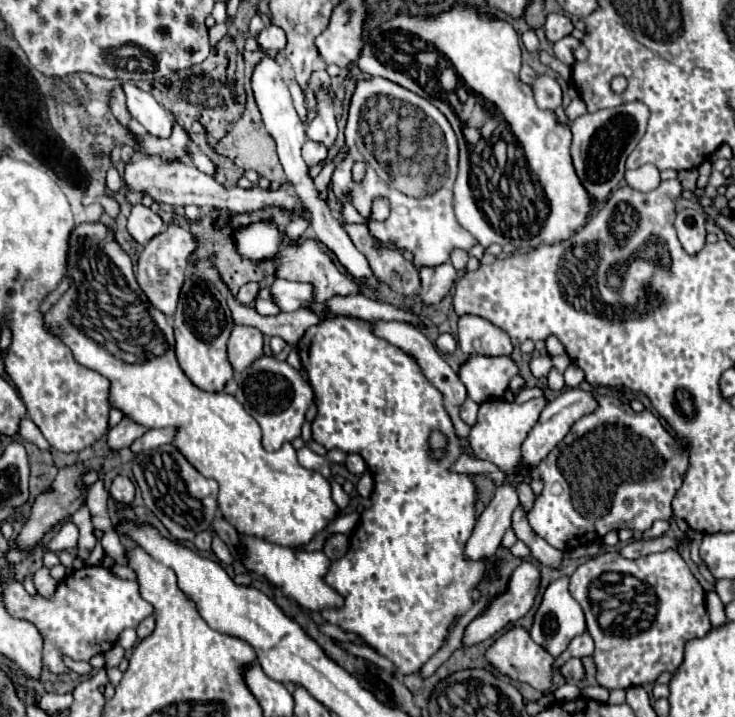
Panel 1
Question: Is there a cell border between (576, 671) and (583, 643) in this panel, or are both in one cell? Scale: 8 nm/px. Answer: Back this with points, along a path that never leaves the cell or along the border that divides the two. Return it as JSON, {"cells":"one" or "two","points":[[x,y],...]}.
{"cells":"two","points":[[558,673],[559,668],[564,663],[566,663],[568,659],[581,658]]}

